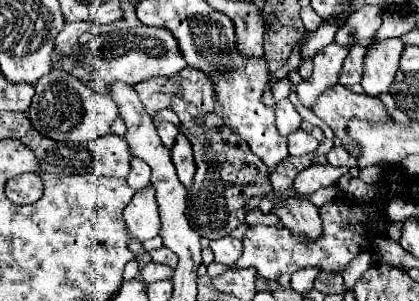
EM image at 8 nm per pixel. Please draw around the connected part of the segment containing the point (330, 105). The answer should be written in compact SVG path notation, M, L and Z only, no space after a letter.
M335 85L331 93L323 93L313 113L333 129L333 133L341 139L343 149L355 159L361 157L361 147L357 141L353 141L347 135L347 121L351 117L363 119L369 123L383 123L389 119L389 113L379 99L367 97L365 93L357 95L343 85Z

